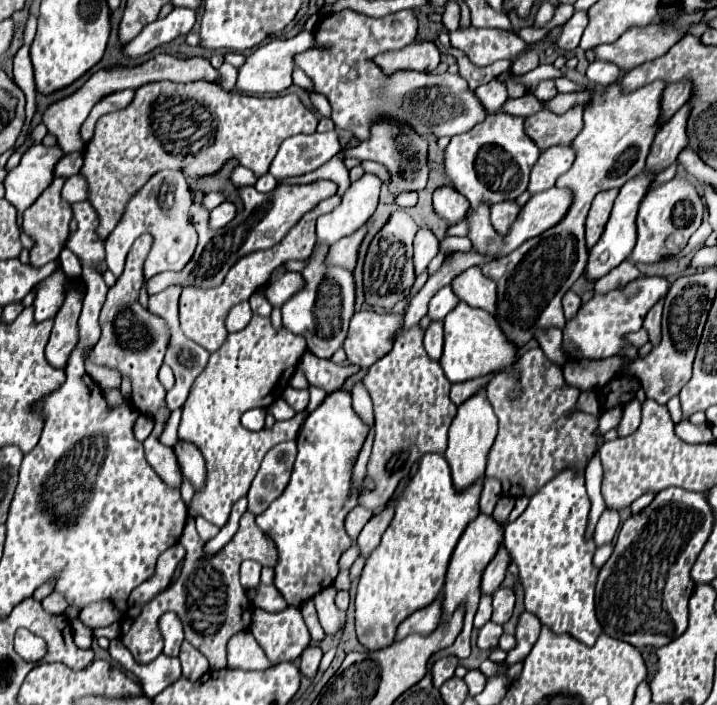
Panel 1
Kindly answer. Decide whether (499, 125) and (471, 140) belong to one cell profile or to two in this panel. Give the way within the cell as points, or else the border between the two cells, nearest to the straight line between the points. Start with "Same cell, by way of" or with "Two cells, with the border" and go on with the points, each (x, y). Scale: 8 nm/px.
Same cell, by way of (486, 137)

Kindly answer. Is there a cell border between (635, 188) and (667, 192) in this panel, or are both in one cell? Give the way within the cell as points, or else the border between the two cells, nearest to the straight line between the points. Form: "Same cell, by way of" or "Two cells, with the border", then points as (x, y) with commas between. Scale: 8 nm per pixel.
Two cells, with the border (630, 259), (629, 256), (634, 250), (637, 241), (636, 221), (639, 206), (642, 199), (651, 189)

